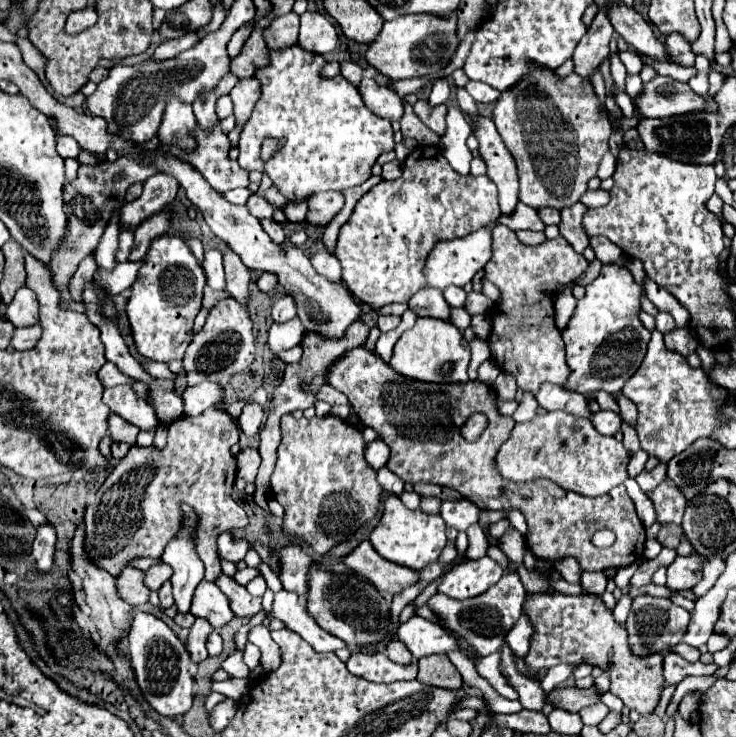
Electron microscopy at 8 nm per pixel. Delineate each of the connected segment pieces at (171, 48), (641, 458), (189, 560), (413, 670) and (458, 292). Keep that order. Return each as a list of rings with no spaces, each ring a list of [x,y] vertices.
[[[195,32],[195,34],[187,34],[187,36],[181,36],[181,38],[165,40],[165,42],[161,42],[161,44],[157,46],[157,50],[155,50],[155,58],[159,58],[159,60],[167,60],[167,58],[173,58],[175,54],[179,54],[179,52],[183,52],[183,50],[187,50],[187,48],[195,46],[195,44],[197,44],[197,40],[199,40],[197,32]]]
[[[639,450],[637,454],[633,454],[633,456],[631,456],[631,462],[629,462],[629,466],[627,466],[627,472],[629,472],[629,476],[631,476],[631,478],[635,478],[635,476],[645,468],[647,458],[649,458],[649,454],[645,454],[643,450]]]
[[[181,504],[183,524],[179,534],[167,544],[161,560],[173,568],[171,584],[178,613],[190,612],[193,590],[203,580],[205,566],[197,558],[197,514],[187,504]]]
[[[353,650],[351,658],[347,660],[347,668],[351,674],[365,678],[369,682],[399,682],[399,680],[413,680],[417,676],[417,664],[399,666],[391,662],[385,652],[365,654]]]
[[[449,286],[449,288],[443,292],[443,296],[445,296],[447,304],[453,306],[453,308],[465,306],[465,290],[459,288],[459,286]]]

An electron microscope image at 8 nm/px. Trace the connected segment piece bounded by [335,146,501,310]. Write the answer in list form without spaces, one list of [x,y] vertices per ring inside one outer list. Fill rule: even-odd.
[[[417,146],[403,162],[403,174],[395,180],[381,180],[355,206],[351,218],[341,226],[335,256],[343,266],[343,280],[349,292],[375,310],[391,302],[409,302],[409,298],[425,288],[421,266],[433,244],[453,240],[485,228],[501,214],[497,206],[497,186],[487,176],[461,176],[445,160],[437,146]]]

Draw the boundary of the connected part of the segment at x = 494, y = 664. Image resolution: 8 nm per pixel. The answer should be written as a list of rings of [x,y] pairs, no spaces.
[[[500,651],[481,658],[481,656],[475,656],[473,658],[473,662],[475,662],[475,668],[477,668],[477,672],[501,694],[501,696],[505,696],[505,698],[509,698],[509,700],[515,700],[517,698],[517,692],[505,682],[505,678],[503,678],[503,674],[501,674],[501,670],[499,670],[500,663]]]

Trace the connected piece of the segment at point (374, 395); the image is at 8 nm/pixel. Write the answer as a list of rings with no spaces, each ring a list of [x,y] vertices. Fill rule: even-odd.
[[[361,346],[361,348],[355,348],[355,350],[349,350],[339,362],[335,362],[333,364],[333,370],[329,370],[329,384],[333,386],[333,388],[337,388],[337,390],[341,390],[347,398],[349,398],[349,404],[353,406],[353,410],[357,412],[357,416],[359,416],[359,420],[361,420],[361,424],[363,426],[369,426],[369,428],[373,428],[375,432],[377,432],[377,436],[391,448],[391,458],[389,458],[389,462],[387,462],[387,468],[393,472],[393,474],[397,474],[403,482],[411,482],[411,484],[415,484],[415,482],[431,482],[431,484],[441,484],[441,486],[447,486],[447,488],[453,488],[453,490],[457,490],[463,498],[467,498],[467,500],[471,500],[473,504],[477,504],[477,508],[481,508],[481,510],[519,510],[523,516],[525,516],[525,522],[527,522],[527,534],[525,534],[525,542],[527,542],[527,548],[535,554],[535,558],[539,558],[539,560],[543,560],[543,562],[559,562],[559,560],[563,560],[563,558],[575,558],[579,564],[581,564],[581,568],[583,570],[607,570],[607,568],[623,568],[623,566],[629,566],[629,564],[633,564],[633,562],[637,562],[641,556],[643,556],[643,544],[645,544],[645,526],[641,524],[641,520],[639,520],[639,516],[637,516],[637,512],[635,512],[635,506],[633,506],[633,500],[627,496],[627,492],[625,492],[625,486],[621,484],[621,486],[617,486],[617,488],[613,488],[609,494],[603,494],[601,498],[583,498],[581,494],[573,494],[573,492],[569,492],[569,490],[561,490],[561,486],[557,486],[553,480],[543,480],[543,478],[539,478],[539,480],[531,480],[531,482],[523,482],[523,484],[517,484],[517,482],[509,482],[509,480],[505,480],[505,478],[501,478],[497,472],[495,472],[495,468],[493,468],[493,456],[495,456],[495,452],[497,452],[497,448],[509,438],[509,434],[511,434],[511,430],[513,430],[513,426],[515,426],[515,422],[513,422],[513,418],[511,416],[503,416],[503,414],[499,414],[499,408],[497,408],[497,402],[495,402],[495,392],[493,392],[493,388],[491,386],[487,386],[487,384],[483,384],[481,380],[469,380],[469,382],[457,382],[457,384],[453,384],[453,386],[445,386],[445,384],[435,384],[435,382],[413,382],[411,378],[401,378],[401,374],[397,374],[387,362],[383,362],[379,356],[377,356],[377,352],[373,352],[373,350],[369,350],[369,348],[365,348],[365,346]],[[473,412],[483,412],[489,420],[491,420],[491,426],[481,434],[481,438],[477,440],[477,442],[473,442],[473,444],[469,444],[469,442],[465,442],[463,438],[461,438],[461,434],[459,434],[459,430],[461,430],[461,424],[467,420],[467,416],[469,414],[473,414]],[[597,530],[613,530],[615,532],[615,536],[617,536],[617,540],[613,542],[613,546],[609,546],[609,548],[597,548],[597,546],[593,546],[593,542],[591,542],[591,538],[593,538],[593,534],[597,532]]]

